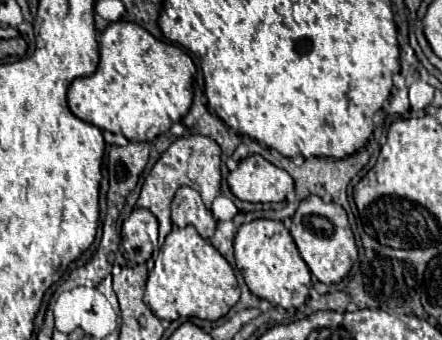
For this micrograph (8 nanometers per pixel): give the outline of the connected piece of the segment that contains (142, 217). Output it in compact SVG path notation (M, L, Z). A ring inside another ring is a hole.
M135 208L122 224L121 238L133 262L147 262L160 249L157 218L147 208Z

